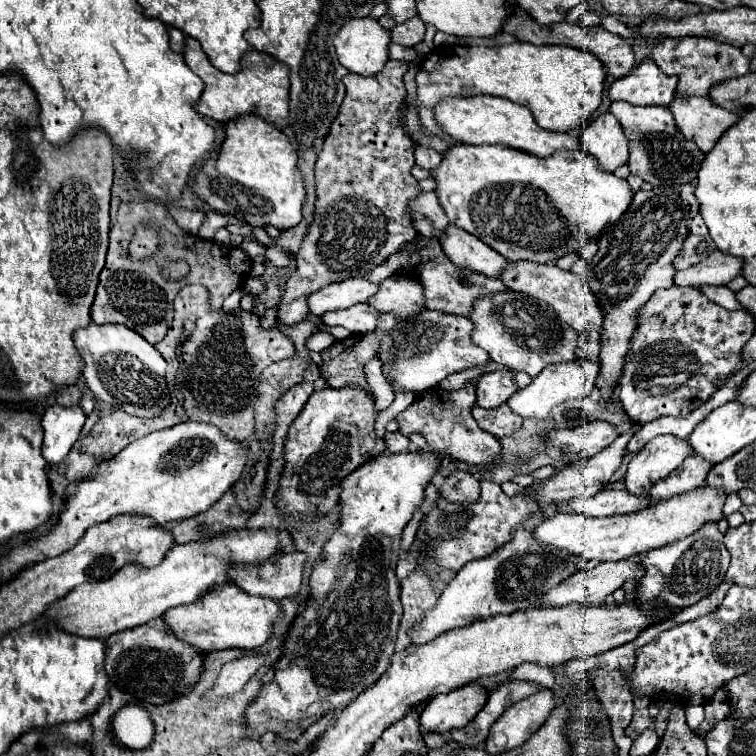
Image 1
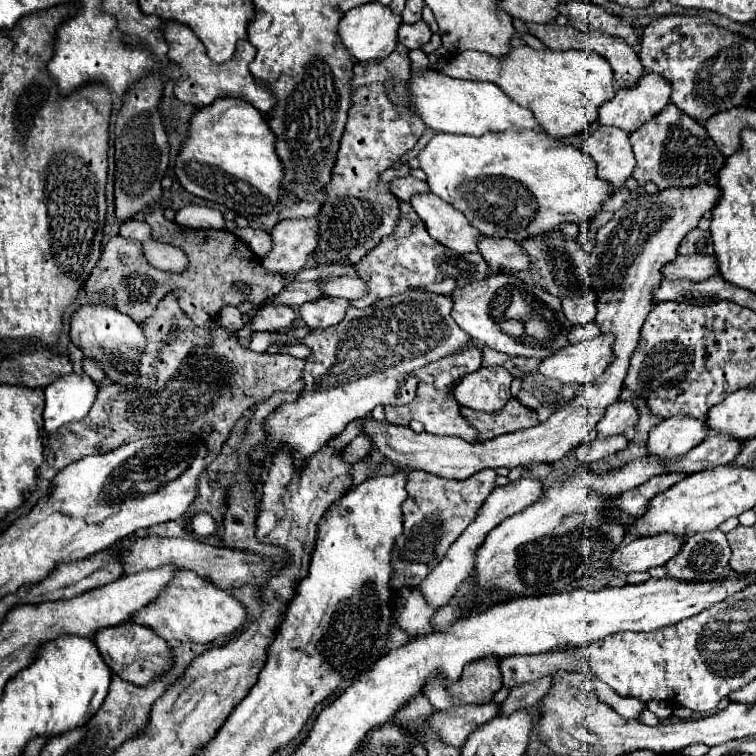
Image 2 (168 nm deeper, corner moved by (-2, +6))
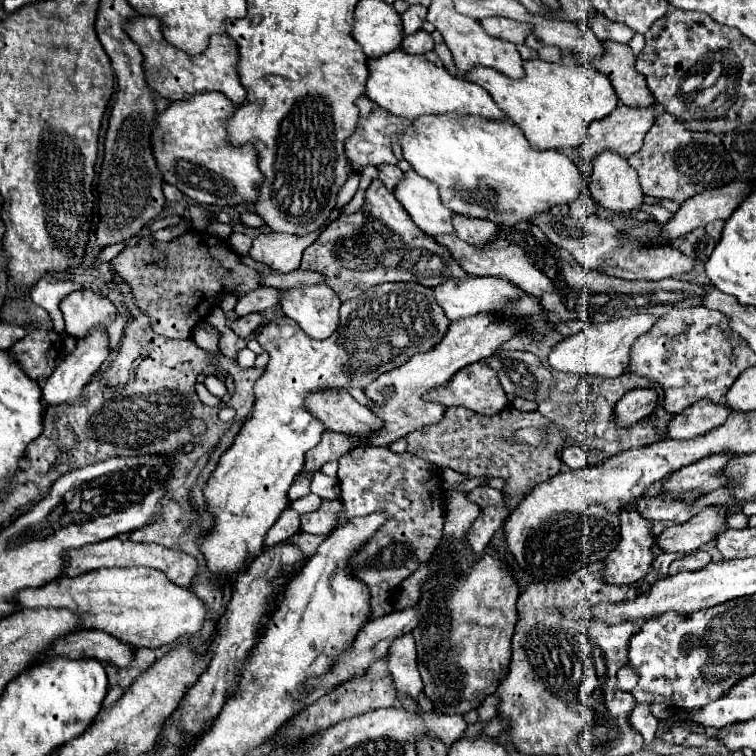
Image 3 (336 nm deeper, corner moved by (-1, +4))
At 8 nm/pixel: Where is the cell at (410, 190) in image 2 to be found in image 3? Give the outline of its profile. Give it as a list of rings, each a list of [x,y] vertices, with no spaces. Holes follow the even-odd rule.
[[[382,164],[378,166],[379,178],[389,191],[394,190],[394,186],[398,184],[398,180],[402,180],[402,170],[397,165]]]

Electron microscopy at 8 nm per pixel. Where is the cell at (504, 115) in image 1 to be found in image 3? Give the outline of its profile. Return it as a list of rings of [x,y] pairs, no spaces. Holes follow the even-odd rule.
[[[400,48],[386,56],[368,58],[368,80],[364,94],[384,110],[414,120],[422,114],[476,114],[488,120],[504,120],[506,116],[494,104],[490,94],[474,82],[452,76],[446,68],[438,68],[424,56],[410,56]]]

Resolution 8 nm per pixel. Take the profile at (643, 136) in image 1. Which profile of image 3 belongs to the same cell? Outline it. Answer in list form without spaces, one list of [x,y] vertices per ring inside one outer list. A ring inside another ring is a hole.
[[[668,112],[656,116],[642,148],[628,158],[628,164],[638,172],[638,180],[646,196],[668,198],[678,204],[704,190],[726,186],[736,178],[736,168],[720,136],[710,132],[690,132]]]

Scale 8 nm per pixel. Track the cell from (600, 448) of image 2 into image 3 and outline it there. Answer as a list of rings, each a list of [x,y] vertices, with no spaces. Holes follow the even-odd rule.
[[[570,446],[570,448],[564,448],[562,450],[560,460],[568,468],[584,468],[586,466],[586,452],[580,446]]]

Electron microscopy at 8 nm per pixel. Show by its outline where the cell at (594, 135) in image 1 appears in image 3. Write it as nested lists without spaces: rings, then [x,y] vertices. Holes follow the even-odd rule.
[[[602,152],[594,160],[590,192],[604,210],[616,214],[636,212],[644,204],[644,192],[636,170],[626,162],[626,158],[614,152]]]

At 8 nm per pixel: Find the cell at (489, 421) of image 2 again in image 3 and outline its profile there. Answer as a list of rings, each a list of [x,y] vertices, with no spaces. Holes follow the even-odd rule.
[[[506,406],[494,416],[482,416],[466,408],[446,408],[446,414],[438,424],[430,428],[420,428],[418,432],[410,432],[410,436],[404,438],[408,442],[406,452],[422,456],[438,468],[450,466],[452,470],[468,478],[502,478],[506,482],[502,490],[504,498],[524,498],[540,482],[556,476],[562,466],[558,458],[558,450],[562,446],[560,428],[544,418],[540,412],[520,412],[514,406]],[[522,428],[542,428],[542,432],[546,432],[546,444],[540,444],[538,448],[516,444],[514,432]]]

